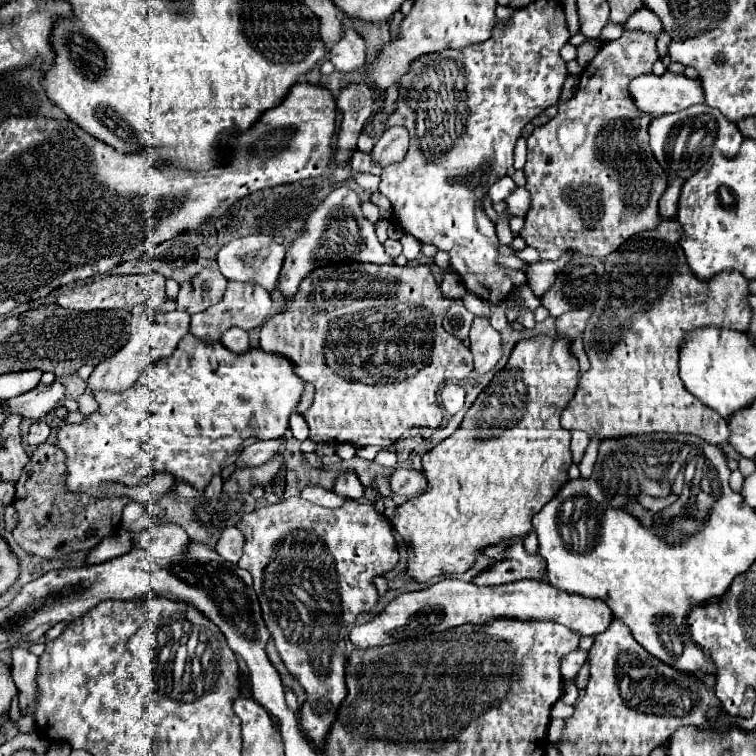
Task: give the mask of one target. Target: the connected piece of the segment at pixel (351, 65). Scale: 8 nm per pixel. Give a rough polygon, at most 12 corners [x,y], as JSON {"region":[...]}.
{"region":[[348,29],[330,47],[338,71],[366,65],[366,43]]}

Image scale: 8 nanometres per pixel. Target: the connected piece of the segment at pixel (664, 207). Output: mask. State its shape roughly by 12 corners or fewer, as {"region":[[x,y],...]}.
{"region":[[674,179],[660,201],[660,217],[674,219],[682,179]]}

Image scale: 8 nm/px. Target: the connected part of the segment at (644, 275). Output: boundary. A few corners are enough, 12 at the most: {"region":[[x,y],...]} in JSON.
{"region":[[660,221],[604,259],[564,429],[726,443],[682,337],[746,331],[740,273],[698,281]]}

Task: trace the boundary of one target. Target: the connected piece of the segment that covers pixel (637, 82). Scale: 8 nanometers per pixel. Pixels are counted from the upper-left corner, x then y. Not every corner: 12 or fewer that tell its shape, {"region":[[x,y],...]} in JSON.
{"region":[[666,71],[630,83],[642,113],[658,117],[704,103],[700,81]]}

